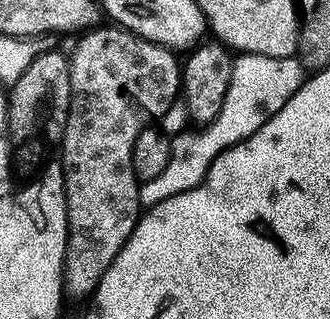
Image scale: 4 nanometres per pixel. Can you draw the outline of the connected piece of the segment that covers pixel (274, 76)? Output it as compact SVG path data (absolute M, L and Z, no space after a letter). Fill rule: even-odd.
M254 53L240 54L234 60L231 71L231 83L227 87L227 95L223 99L223 107L219 107L219 115L215 115L213 121L200 127L189 127L182 133L177 133L171 137L169 143L169 158L167 167L163 167L160 175L155 175L155 179L141 181L139 185L139 196L142 206L158 205L163 203L163 199L171 199L180 193L191 191L207 175L213 160L223 151L227 151L231 146L237 145L240 141L246 141L267 119L271 119L295 95L297 88L307 76L307 70L296 56L291 57L268 57L267 55L255 55Z

